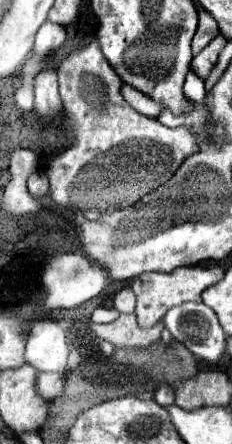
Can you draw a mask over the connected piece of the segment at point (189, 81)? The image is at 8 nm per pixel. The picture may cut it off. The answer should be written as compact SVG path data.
M190 70L190 72L186 74L184 94L186 94L188 98L196 98L196 100L200 100L200 98L206 96L206 90L204 90L204 78L200 78L194 70Z

